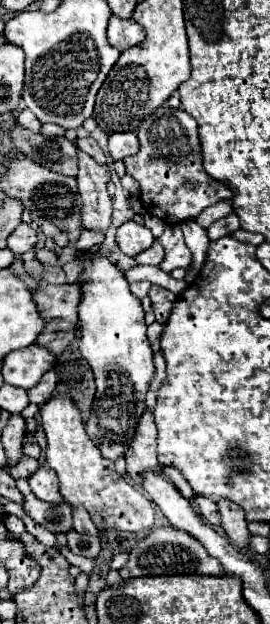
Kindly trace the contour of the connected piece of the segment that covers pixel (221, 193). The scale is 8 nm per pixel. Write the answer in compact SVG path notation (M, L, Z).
M160 106L142 122L138 140L140 152L132 158L126 158L124 164L126 172L138 180L142 202L152 216L164 220L166 224L180 224L194 220L204 208L232 198L232 190L224 182L216 182L206 174L202 166L202 148L198 140L196 120L184 110L166 108L164 112L164 106Z

